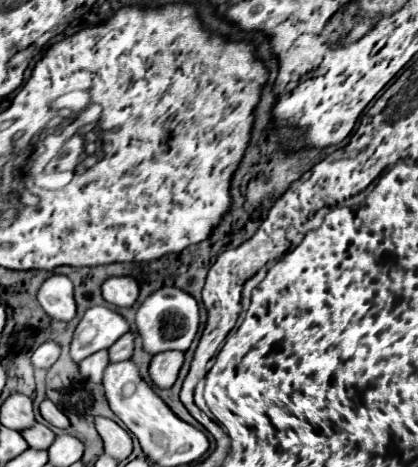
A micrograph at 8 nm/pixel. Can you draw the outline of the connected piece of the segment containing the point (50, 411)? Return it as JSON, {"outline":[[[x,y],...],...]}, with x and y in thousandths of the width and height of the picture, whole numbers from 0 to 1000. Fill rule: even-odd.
{"outline":[[[105,857],[105,861],[96,865],[96,887],[100,887],[100,895],[105,895],[115,908],[124,908],[124,912],[134,912],[134,916],[163,916],[163,912],[167,912],[163,895],[158,895],[120,857]]]}

